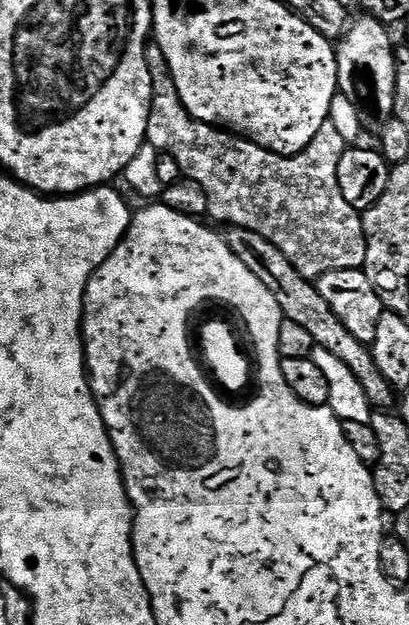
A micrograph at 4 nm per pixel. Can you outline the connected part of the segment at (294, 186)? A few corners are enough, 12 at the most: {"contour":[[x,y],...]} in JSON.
{"contour":[[161,50],[148,146],[214,224],[271,241],[302,277],[359,271],[362,212],[325,123],[297,155],[193,119]]}

